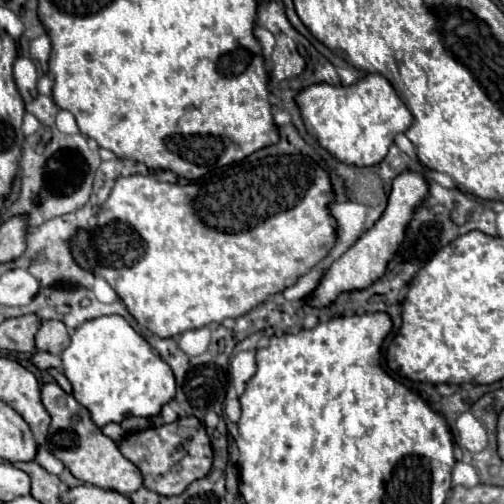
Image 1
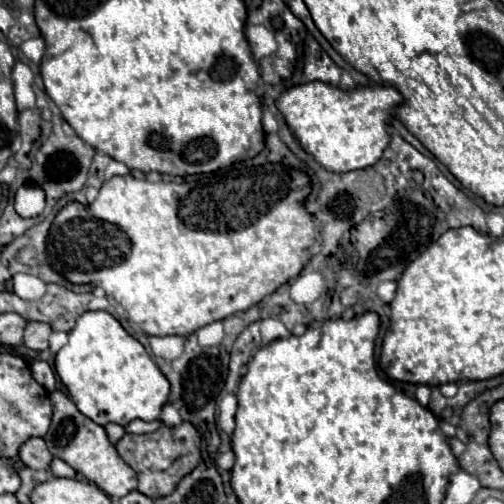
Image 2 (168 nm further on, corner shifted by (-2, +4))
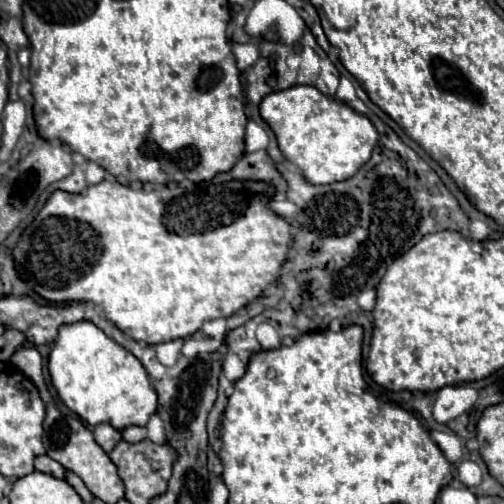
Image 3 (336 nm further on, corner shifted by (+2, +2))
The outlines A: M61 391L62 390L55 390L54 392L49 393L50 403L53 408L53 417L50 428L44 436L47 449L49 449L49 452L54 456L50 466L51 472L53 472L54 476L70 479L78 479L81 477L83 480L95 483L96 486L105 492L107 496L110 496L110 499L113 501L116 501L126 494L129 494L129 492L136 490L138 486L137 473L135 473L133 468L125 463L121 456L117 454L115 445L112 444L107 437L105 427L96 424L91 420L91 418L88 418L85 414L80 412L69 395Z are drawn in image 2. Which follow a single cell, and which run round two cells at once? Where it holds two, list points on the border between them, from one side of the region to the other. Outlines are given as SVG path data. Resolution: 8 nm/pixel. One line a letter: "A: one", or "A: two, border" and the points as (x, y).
A: two, border (54, 457), (56, 456), (66, 461), (80, 476)

